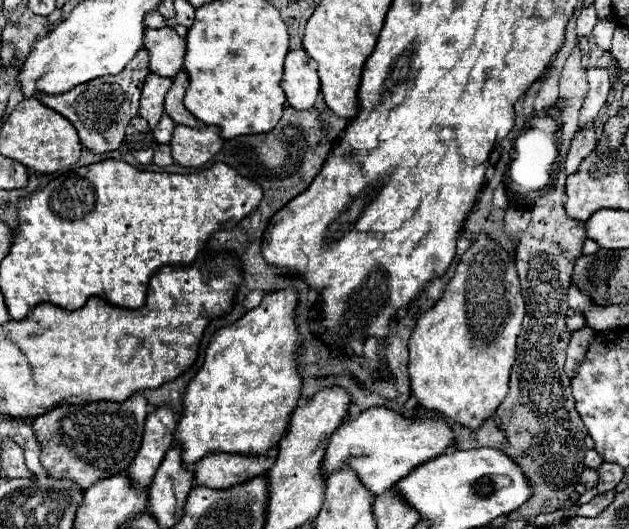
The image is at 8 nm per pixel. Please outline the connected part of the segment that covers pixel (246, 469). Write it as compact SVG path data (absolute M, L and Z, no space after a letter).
M270 448L262 456L204 456L194 468L194 482L196 486L206 486L214 490L224 490L254 476L268 472L268 468L276 460L276 448Z

